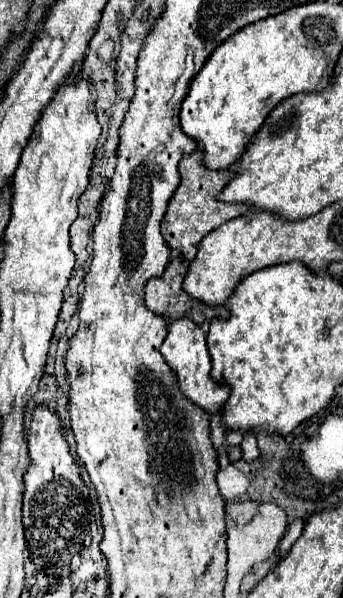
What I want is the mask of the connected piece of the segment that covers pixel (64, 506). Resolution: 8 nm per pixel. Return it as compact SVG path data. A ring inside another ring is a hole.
M38 406L34 410L34 418L30 424L28 434L28 454L30 454L30 468L24 476L24 530L26 530L26 544L30 554L48 554L52 560L56 558L56 570L60 570L60 578L70 574L70 558L84 548L88 528L94 520L92 516L92 502L86 484L80 478L78 464L70 456L68 444L62 436L60 424L56 414L46 408Z

